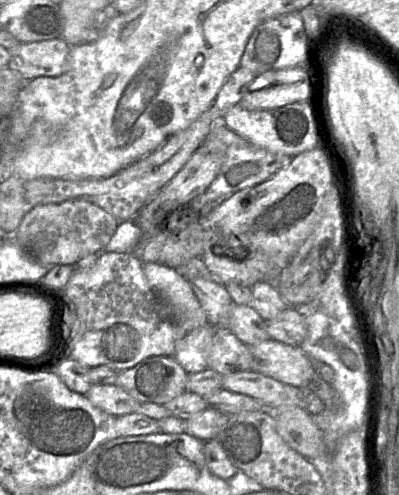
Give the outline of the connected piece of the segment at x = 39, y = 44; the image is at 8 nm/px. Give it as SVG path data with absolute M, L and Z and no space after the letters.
M62 38L19 43L10 48L8 67L18 71L26 81L41 76L58 76L66 71L66 63L71 46Z

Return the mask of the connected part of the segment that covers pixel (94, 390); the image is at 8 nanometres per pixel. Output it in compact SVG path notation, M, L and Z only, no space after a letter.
M93 385L85 394L98 408L114 416L135 413L139 401L117 385Z

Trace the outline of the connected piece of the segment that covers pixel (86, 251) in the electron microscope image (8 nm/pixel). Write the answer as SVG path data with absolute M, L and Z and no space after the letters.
M68 200L68 201L64 201L61 203L51 203L51 204L45 204L45 205L39 205L39 206L33 208L29 213L27 213L24 216L24 218L21 221L21 224L18 227L18 229L16 230L16 232L13 235L8 235L8 236L13 236L13 238L19 243L19 245L21 245L28 252L31 252L32 254L34 254L36 260L43 266L47 266L47 267L53 267L56 265L71 266L71 265L75 265L80 259L82 259L88 255L95 254L96 252L98 252L99 250L104 248L108 244L108 242L110 241L112 236L114 235L115 231L118 228L118 225L119 225L119 220L117 218L115 218L114 216L109 214L104 209L100 208L99 206L97 206L89 201Z

